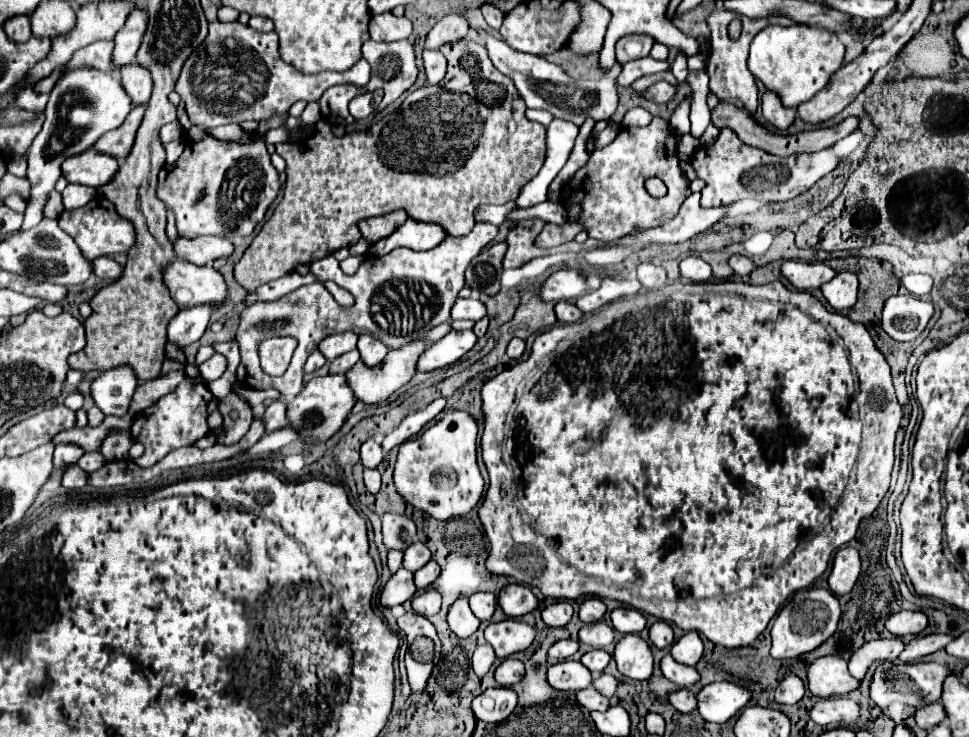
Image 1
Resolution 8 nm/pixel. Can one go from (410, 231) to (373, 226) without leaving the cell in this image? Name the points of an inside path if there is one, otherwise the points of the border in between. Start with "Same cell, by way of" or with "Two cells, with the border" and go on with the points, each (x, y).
Two cells, with the border (369, 246), (374, 246), (378, 241), (384, 240), (386, 237), (392, 236), (392, 233), (395, 233), (404, 223), (406, 223), (406, 221), (409, 218)

